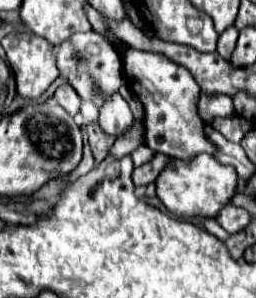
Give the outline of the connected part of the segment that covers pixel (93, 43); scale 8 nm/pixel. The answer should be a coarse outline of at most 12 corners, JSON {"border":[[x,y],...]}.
{"border":[[97,32],[57,46],[57,68],[101,108],[121,88],[123,62]]}

